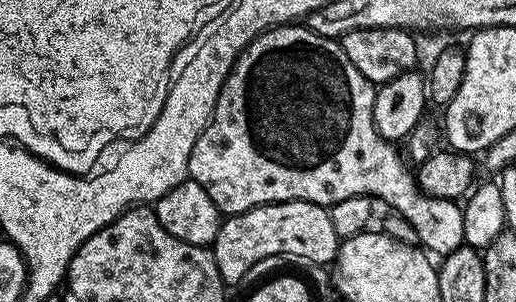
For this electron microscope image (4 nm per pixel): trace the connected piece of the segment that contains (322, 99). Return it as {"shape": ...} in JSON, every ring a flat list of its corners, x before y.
{"shape":[[292,23,290,25,276,25,274,29,267,29,259,36,255,37,249,47,245,47,235,60,235,66,231,68,231,74,225,79,221,91,217,95,215,110,211,116,210,123,201,131,197,143,193,143,193,151,189,155,189,167,187,172,190,180,196,181,201,187,205,187,205,192,213,203,217,203,220,214,234,215,244,213,250,209,256,209,259,205,276,205,279,201,308,201,314,205,330,207,337,204,341,199,353,199,354,197,369,197,384,201,387,205,392,205,394,212,398,216,404,217,413,227,419,236,419,245,428,254,446,255,457,251,457,247,464,245,463,236,465,235,465,219,463,210,455,201,446,201,440,197,429,197,424,195,413,172,412,166,405,160,404,154,398,153,396,146,377,131,373,123,373,103,375,102,376,86,349,63,349,55,345,55,342,44,338,40,330,37,317,35,312,29,307,28,303,23]]}

